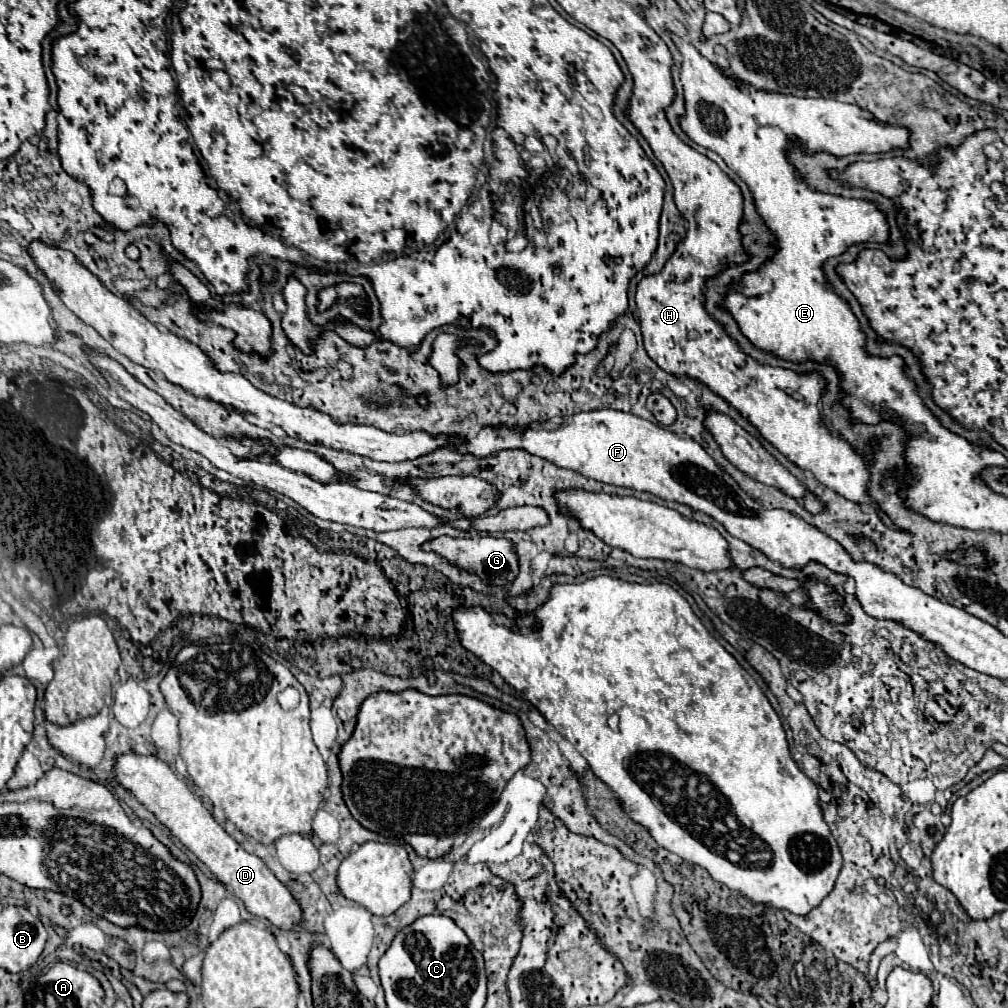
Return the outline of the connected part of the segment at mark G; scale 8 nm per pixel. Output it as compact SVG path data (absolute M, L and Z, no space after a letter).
M441 535L435 539L429 539L421 545L421 551L433 551L439 557L447 559L451 565L455 565L461 571L467 571L469 575L479 575L483 585L497 585L503 587L505 583L513 583L519 575L519 555L513 545L513 541L505 537L493 537L493 535L481 535L481 537L449 537Z

